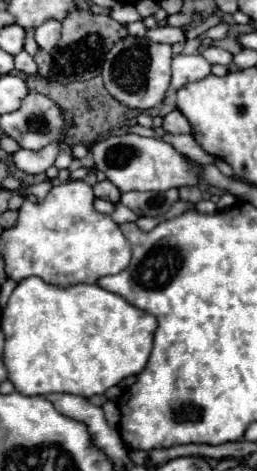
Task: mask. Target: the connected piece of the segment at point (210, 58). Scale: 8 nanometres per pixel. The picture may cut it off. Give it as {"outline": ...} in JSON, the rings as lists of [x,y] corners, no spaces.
{"outline":[[[209,46],[207,50],[199,52],[209,64],[223,64],[223,66],[229,66],[231,60],[233,60],[233,54],[223,50],[223,48],[215,48],[215,46]]]}

